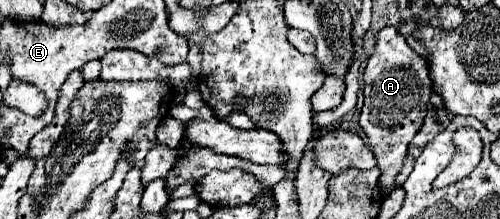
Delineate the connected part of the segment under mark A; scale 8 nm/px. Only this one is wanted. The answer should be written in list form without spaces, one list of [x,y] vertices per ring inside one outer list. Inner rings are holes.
[[[385,27],[379,31],[375,53],[369,57],[363,77],[365,103],[359,115],[359,125],[373,147],[377,167],[381,169],[379,187],[387,199],[397,187],[395,177],[403,167],[407,145],[423,125],[425,109],[431,99],[431,77],[427,71],[427,61],[407,45],[405,37],[395,27]]]

